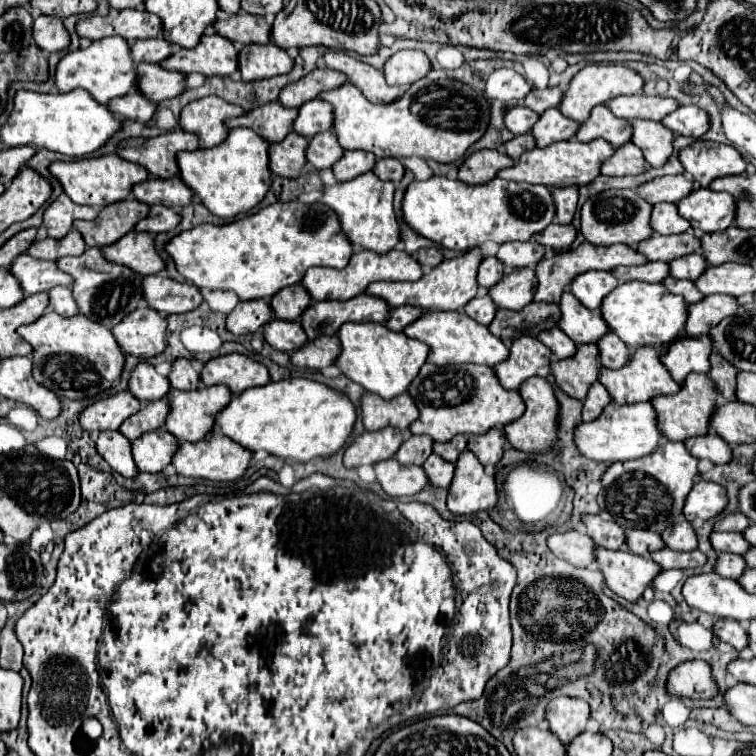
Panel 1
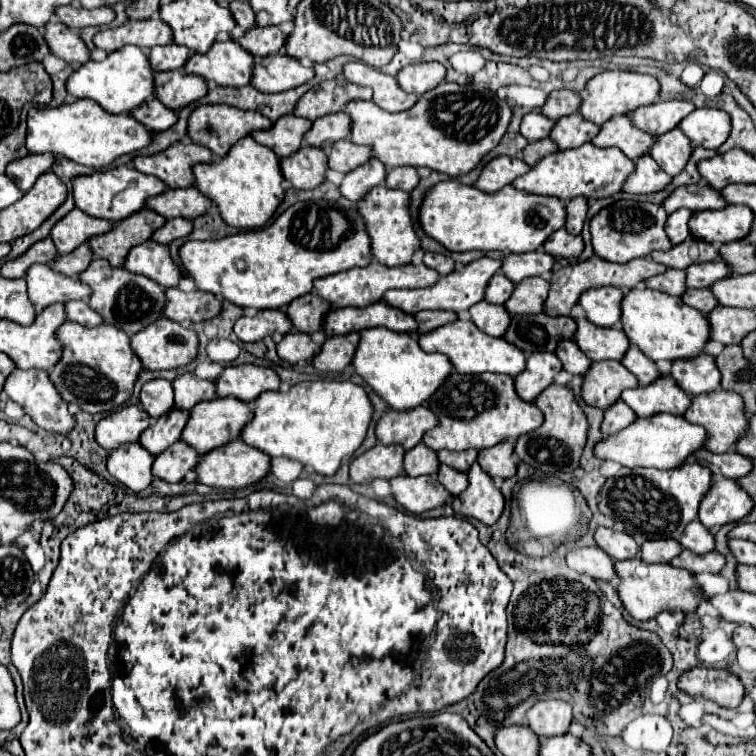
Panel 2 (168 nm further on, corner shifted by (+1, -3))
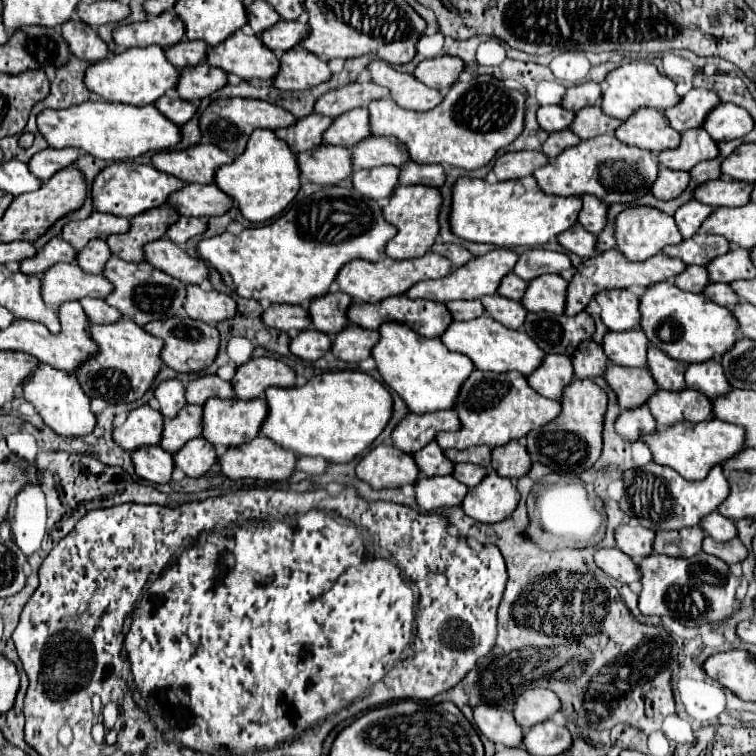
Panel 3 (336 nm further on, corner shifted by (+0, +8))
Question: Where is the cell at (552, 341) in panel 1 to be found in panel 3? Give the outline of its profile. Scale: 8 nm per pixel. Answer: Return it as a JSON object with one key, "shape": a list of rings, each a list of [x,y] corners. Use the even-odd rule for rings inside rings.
{"shape":[[[588,341],[586,345],[582,345],[582,349],[578,349],[578,353],[574,353],[572,361],[574,361],[576,379],[600,377],[600,375],[604,375],[606,367],[610,365],[610,359],[602,351],[602,347],[594,341]]]}

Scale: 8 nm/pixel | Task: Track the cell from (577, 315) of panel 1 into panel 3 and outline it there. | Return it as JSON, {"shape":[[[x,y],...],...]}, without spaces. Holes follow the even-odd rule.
{"shape":[[[632,329],[630,333],[606,333],[604,337],[604,353],[610,357],[612,363],[624,367],[648,367],[646,351],[648,351],[648,337],[642,329]]]}

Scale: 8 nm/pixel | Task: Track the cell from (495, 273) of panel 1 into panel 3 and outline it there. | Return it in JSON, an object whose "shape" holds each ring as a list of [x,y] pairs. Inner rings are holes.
{"shape":[[[510,273],[510,277],[502,279],[502,285],[498,287],[498,295],[512,299],[512,301],[522,301],[526,289],[528,289],[528,283],[522,281],[520,277],[516,277],[514,273]]]}

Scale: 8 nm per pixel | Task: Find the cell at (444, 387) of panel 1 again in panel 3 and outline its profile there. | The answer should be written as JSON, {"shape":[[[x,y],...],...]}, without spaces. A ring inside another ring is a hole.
{"shape":[[[476,369],[460,389],[456,411],[462,421],[462,429],[458,433],[438,433],[436,443],[442,449],[468,449],[474,445],[502,447],[510,441],[526,437],[532,429],[554,421],[562,413],[562,405],[542,397],[540,393],[534,393],[526,377],[520,373],[494,375]]]}

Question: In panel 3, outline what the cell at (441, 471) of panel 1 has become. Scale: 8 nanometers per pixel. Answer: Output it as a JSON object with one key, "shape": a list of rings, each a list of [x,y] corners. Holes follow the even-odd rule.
{"shape":[[[458,463],[458,465],[454,467],[454,473],[452,473],[452,475],[454,475],[458,481],[462,481],[466,487],[474,489],[488,473],[490,473],[490,471],[488,471],[486,467],[480,467],[480,465],[474,465],[474,463]]]}

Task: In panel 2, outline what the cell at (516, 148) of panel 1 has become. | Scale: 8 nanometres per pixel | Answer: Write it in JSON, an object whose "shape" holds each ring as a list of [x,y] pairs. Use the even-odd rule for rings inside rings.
{"shape":[[[549,138],[537,140],[537,142],[531,142],[531,144],[527,144],[523,148],[523,162],[529,164],[529,166],[533,166],[539,160],[539,156],[553,154],[553,152],[557,152],[557,146]]]}

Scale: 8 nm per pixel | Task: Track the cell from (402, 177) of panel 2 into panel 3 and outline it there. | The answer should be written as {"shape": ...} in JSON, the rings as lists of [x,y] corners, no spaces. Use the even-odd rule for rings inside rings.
{"shape":[[[410,163],[400,169],[400,185],[428,185],[440,189],[446,181],[446,173],[442,165],[418,165]]]}

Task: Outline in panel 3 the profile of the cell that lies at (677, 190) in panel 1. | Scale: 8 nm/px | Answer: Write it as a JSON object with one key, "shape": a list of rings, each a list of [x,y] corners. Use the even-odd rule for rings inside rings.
{"shape":[[[722,177],[698,187],[696,199],[710,207],[742,207],[750,203],[750,193],[752,193],[750,183]]]}

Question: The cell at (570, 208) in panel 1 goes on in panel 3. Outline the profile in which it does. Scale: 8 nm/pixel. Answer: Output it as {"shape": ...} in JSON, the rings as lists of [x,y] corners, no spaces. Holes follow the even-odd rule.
{"shape":[[[582,197],[584,207],[582,213],[578,217],[578,225],[582,225],[584,229],[590,229],[590,233],[598,235],[604,227],[606,227],[606,213],[608,213],[608,205],[598,201],[596,197]]]}

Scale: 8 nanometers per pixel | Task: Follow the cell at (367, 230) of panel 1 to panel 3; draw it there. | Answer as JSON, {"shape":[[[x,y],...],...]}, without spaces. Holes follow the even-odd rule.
{"shape":[[[400,185],[398,191],[394,191],[394,197],[390,197],[390,203],[384,207],[386,221],[398,227],[398,233],[394,241],[390,241],[386,255],[398,261],[426,255],[430,247],[434,245],[438,231],[440,231],[440,223],[438,223],[440,205],[442,205],[442,195],[438,189],[426,187],[426,185],[424,187],[422,185],[410,185],[410,187]]]}

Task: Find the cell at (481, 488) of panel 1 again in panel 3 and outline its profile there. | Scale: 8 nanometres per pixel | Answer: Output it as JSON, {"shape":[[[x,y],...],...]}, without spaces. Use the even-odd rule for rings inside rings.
{"shape":[[[490,471],[490,477],[478,485],[478,489],[472,489],[462,509],[468,517],[480,521],[480,523],[500,523],[512,515],[520,501],[520,493],[512,485],[510,479],[498,477],[494,471]]]}

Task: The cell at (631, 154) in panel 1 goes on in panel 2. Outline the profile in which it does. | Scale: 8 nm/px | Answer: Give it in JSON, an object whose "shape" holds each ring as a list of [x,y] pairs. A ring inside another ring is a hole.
{"shape":[[[639,156],[635,162],[635,170],[623,182],[623,190],[631,194],[651,194],[663,190],[669,182],[671,176],[667,176],[657,166],[657,162],[651,160],[651,156]]]}

